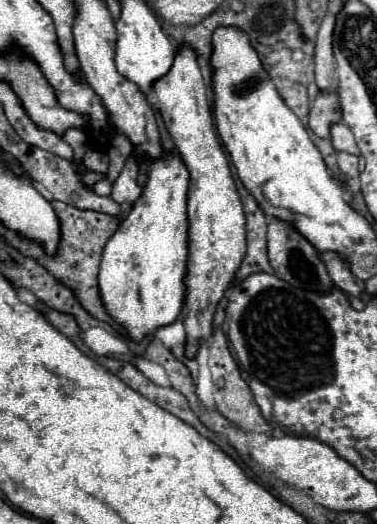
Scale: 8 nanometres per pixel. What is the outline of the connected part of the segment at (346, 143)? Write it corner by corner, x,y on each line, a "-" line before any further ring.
333,123
331,125
331,141
335,151
345,151
345,153
353,153
359,155
357,143
353,139
353,133
349,131
349,127
345,123

